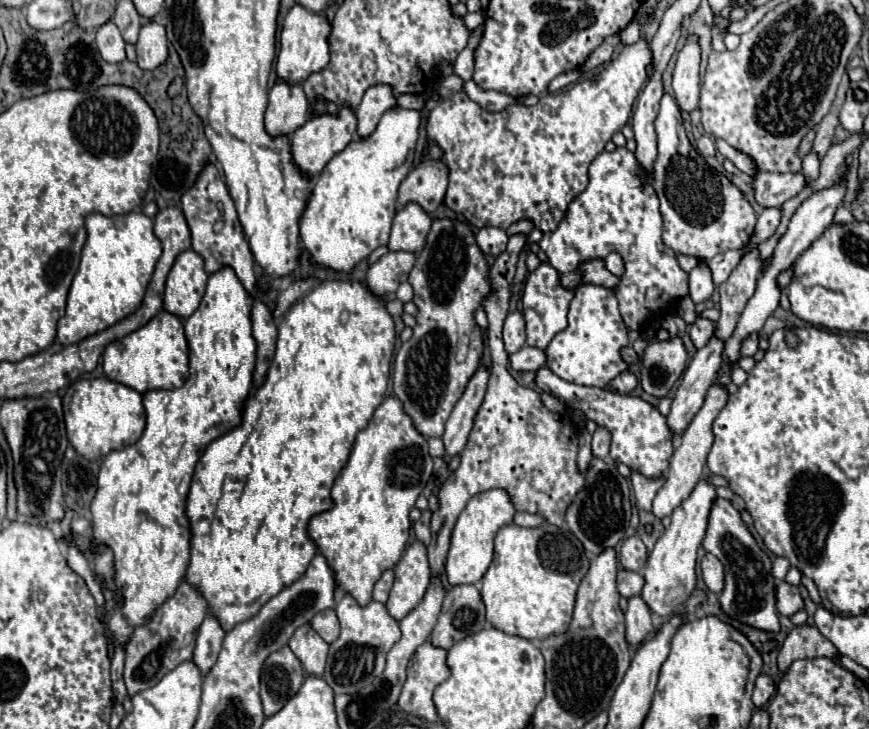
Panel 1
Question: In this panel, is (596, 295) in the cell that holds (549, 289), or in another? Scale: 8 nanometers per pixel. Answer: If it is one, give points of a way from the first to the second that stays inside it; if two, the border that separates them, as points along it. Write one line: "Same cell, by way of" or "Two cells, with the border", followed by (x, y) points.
Two cells, with the border (543, 349), (549, 345), (555, 334), (558, 334), (567, 327), (567, 314), (574, 291)

